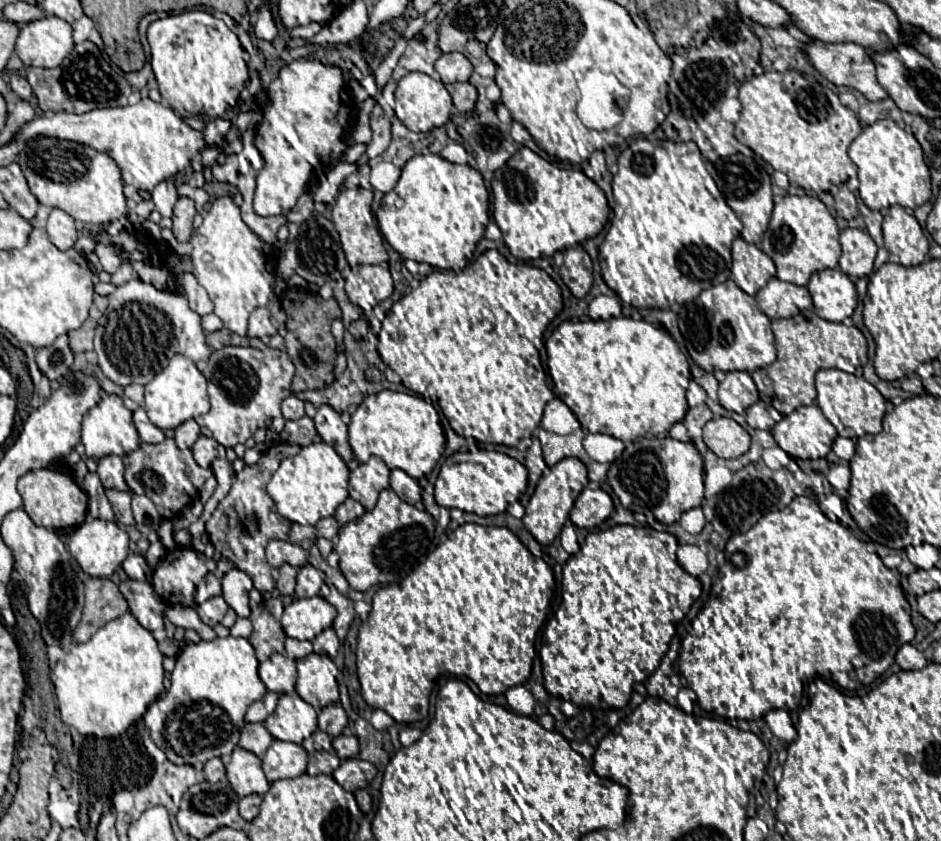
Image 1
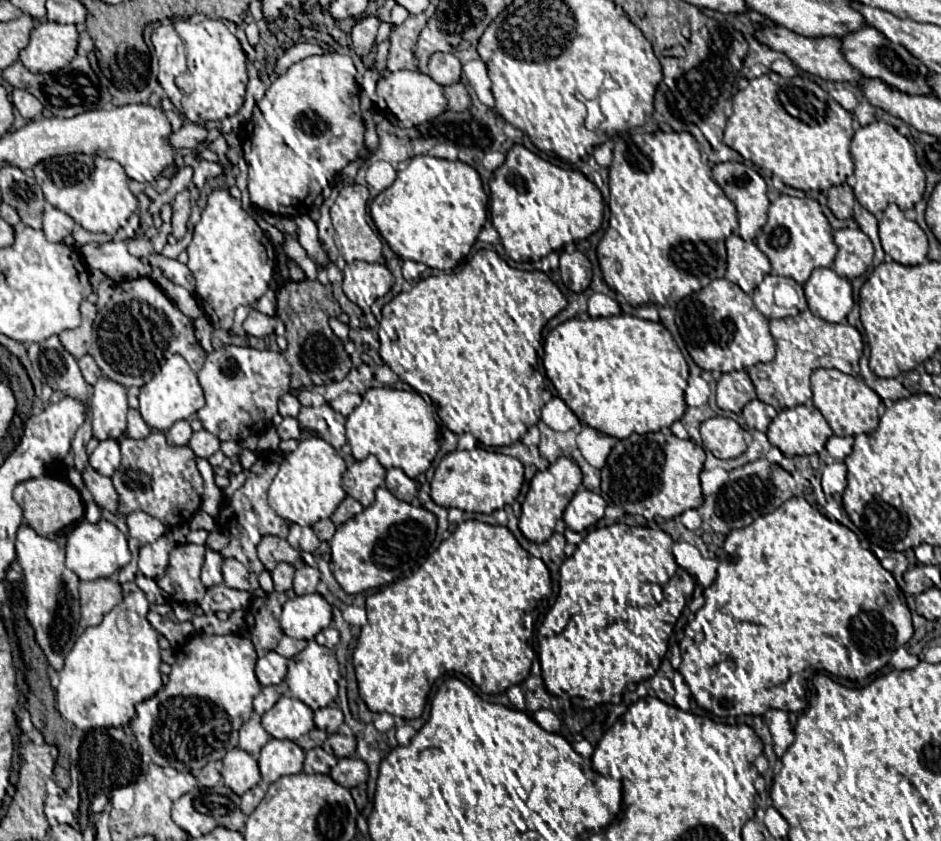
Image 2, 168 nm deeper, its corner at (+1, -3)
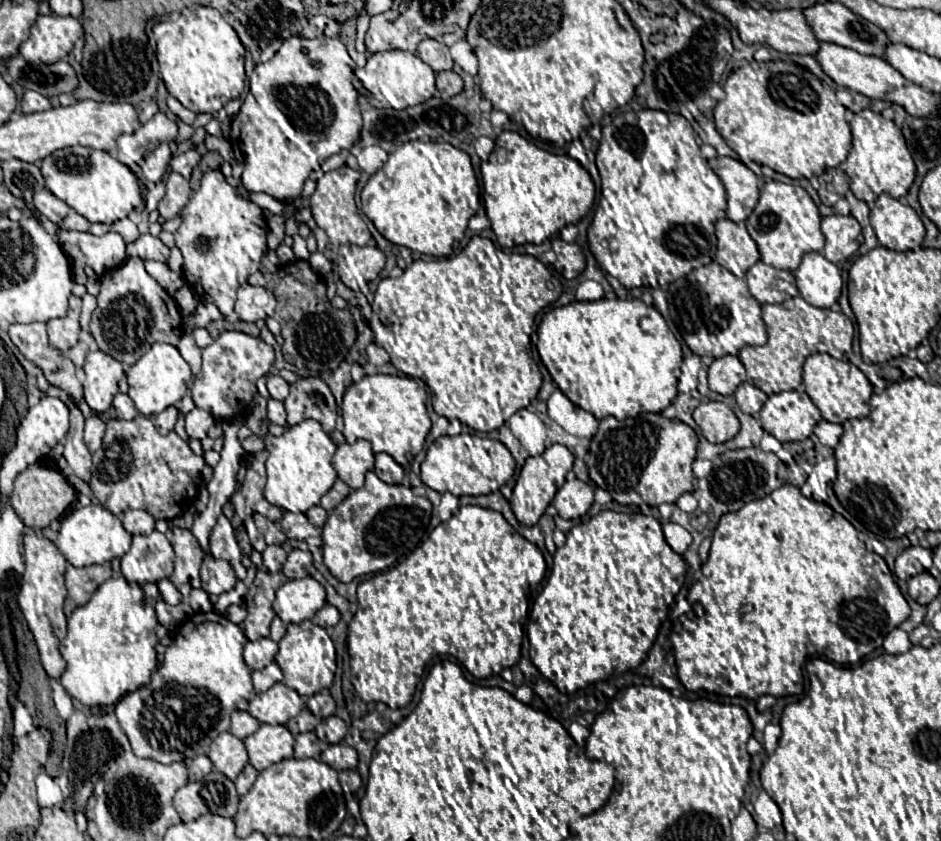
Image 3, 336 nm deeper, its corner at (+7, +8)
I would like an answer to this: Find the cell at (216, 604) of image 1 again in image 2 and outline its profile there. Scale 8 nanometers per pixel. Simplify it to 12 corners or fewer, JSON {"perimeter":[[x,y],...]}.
{"perimeter":[[224,583],[206,589],[200,607],[208,611],[244,609],[250,593]]}

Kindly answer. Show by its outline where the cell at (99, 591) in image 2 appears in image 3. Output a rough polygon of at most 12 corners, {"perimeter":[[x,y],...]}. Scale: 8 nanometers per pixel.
{"perimeter":[[110,566],[66,568],[70,616],[104,580]]}

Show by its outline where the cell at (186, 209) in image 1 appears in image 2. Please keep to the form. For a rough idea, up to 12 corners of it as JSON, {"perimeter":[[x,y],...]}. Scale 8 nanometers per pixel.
{"perimeter":[[184,189],[172,203],[172,235],[182,239],[190,219],[190,193]]}

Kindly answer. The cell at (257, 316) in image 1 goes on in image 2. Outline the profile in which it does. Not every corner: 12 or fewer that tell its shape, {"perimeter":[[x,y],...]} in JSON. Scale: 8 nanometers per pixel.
{"perimeter":[[252,309],[242,327],[248,335],[274,333],[274,319]]}

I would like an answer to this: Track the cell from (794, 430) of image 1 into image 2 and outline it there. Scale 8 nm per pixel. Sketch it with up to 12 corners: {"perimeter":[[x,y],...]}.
{"perimeter":[[814,405],[782,409],[766,435],[786,457],[820,453],[832,429]]}

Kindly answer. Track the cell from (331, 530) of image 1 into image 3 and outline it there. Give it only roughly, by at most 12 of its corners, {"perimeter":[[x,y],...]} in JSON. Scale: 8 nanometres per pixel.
{"perimeter":[[312,506],[306,512],[316,528],[322,528],[328,512],[322,506]]}

